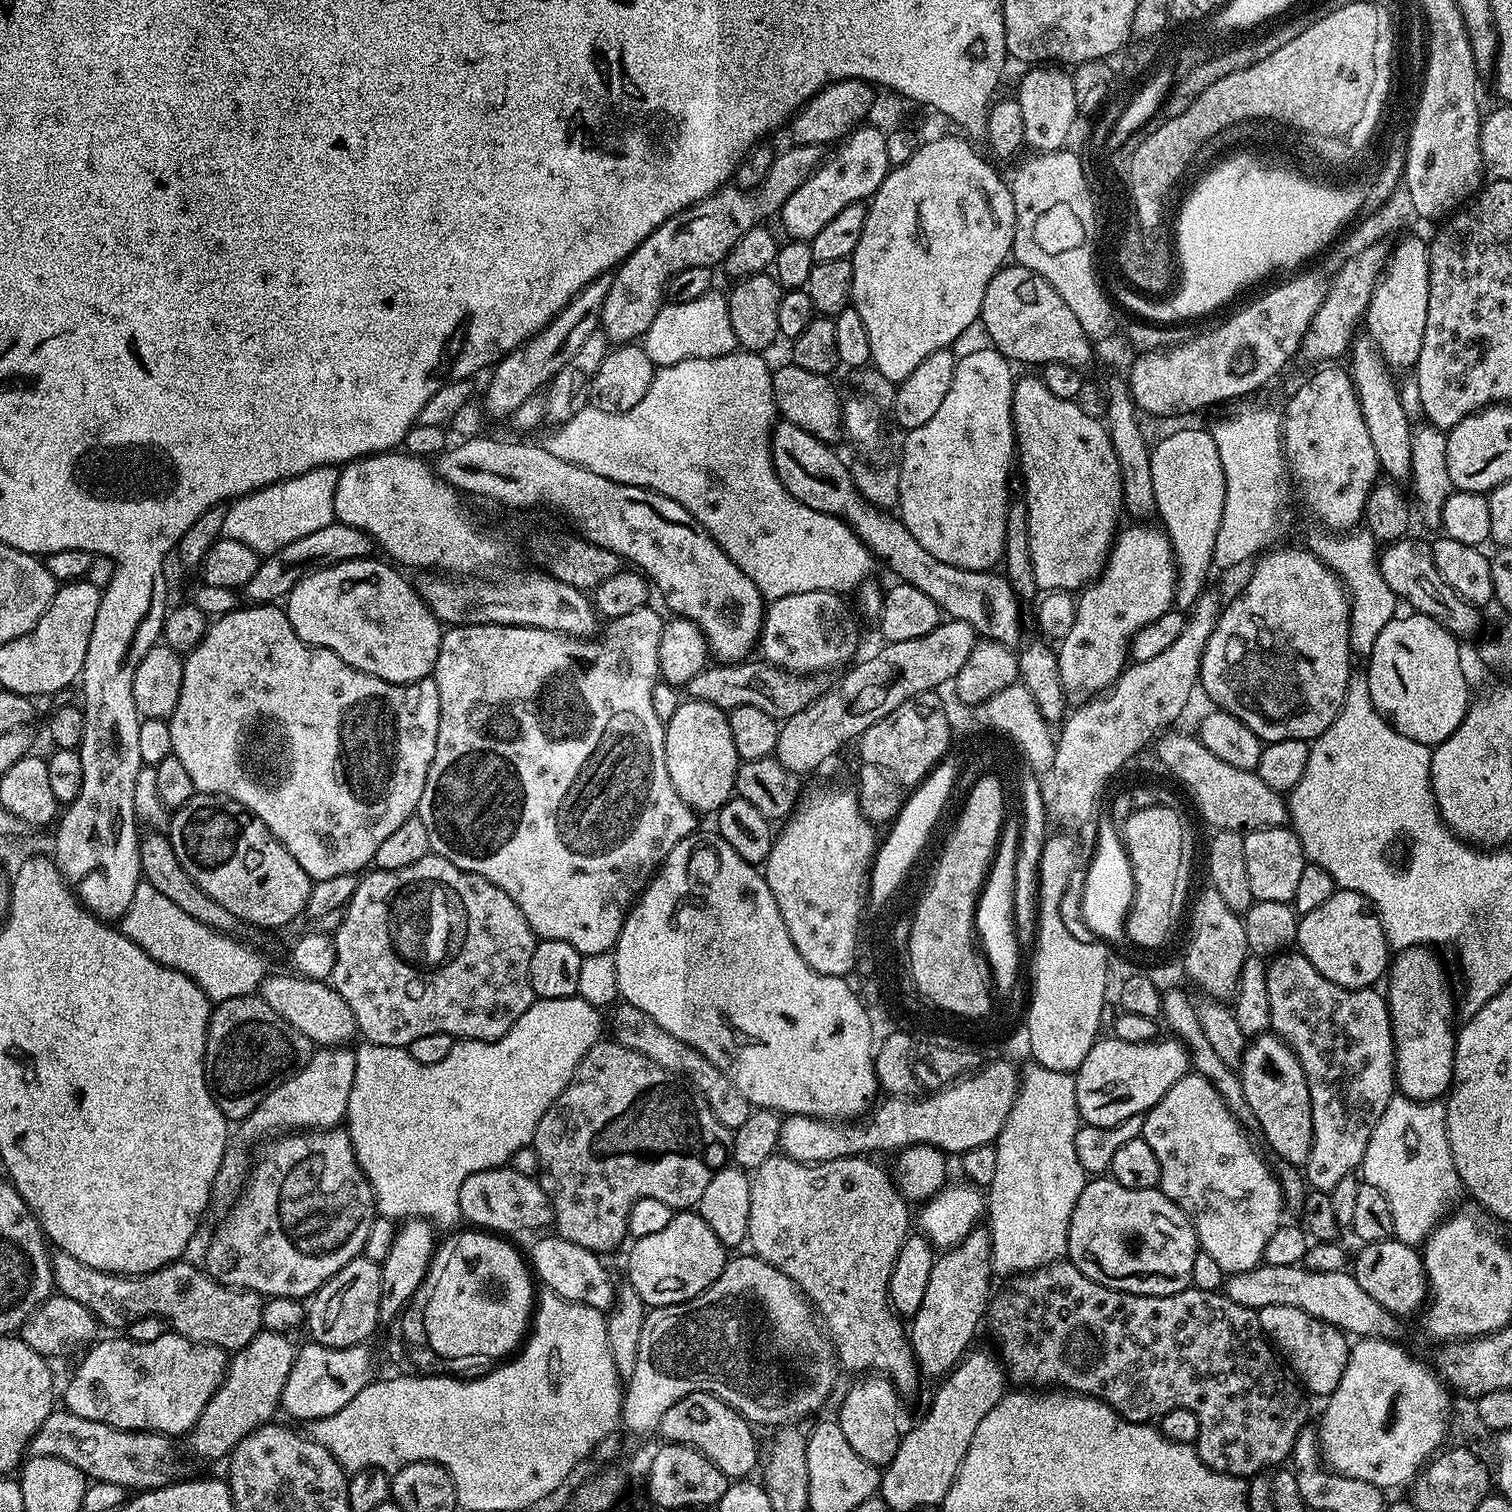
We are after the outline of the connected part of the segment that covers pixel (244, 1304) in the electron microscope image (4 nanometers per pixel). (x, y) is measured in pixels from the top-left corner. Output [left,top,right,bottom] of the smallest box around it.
[51,1250,265,1354]

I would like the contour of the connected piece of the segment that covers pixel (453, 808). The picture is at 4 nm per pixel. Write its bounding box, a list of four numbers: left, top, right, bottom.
[418,606,698,957]

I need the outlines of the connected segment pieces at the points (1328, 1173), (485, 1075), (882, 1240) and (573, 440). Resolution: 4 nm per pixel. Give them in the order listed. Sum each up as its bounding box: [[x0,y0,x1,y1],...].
[[1266,950,1397,1194],[346,995,602,1229],[747,1154,922,1394],[542,350,874,602]]

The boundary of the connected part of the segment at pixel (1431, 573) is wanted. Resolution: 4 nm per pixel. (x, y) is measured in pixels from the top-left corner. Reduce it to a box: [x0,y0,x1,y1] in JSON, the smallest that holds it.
[1379,538,1481,638]

